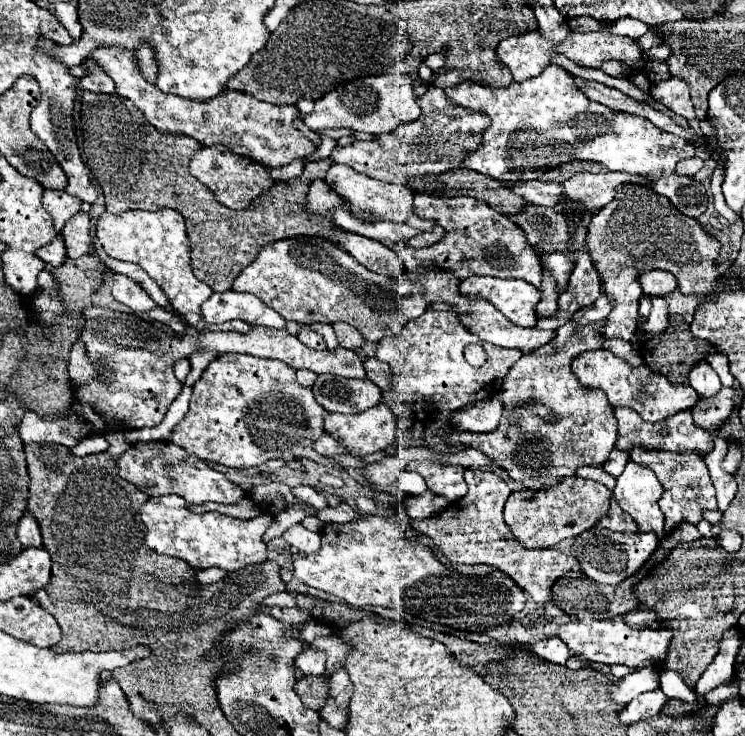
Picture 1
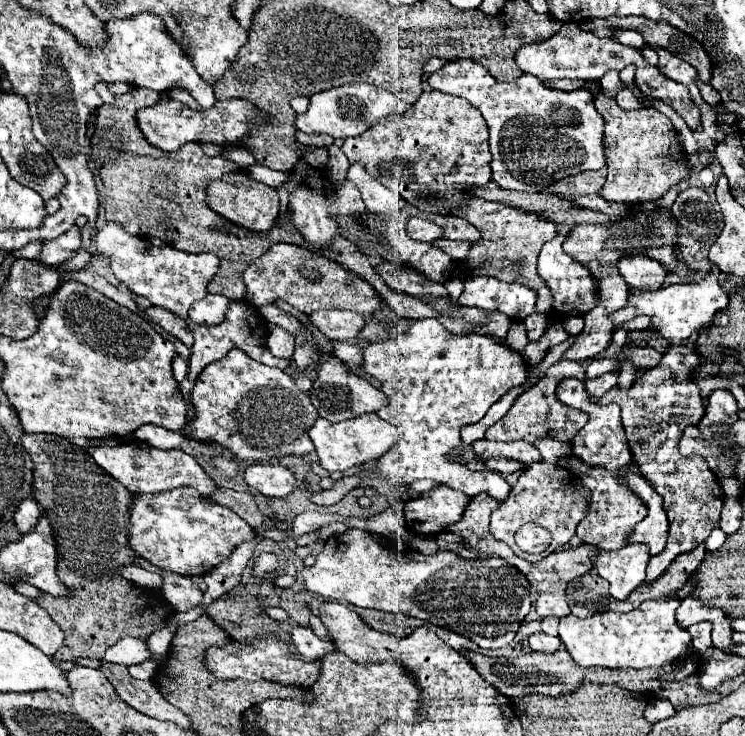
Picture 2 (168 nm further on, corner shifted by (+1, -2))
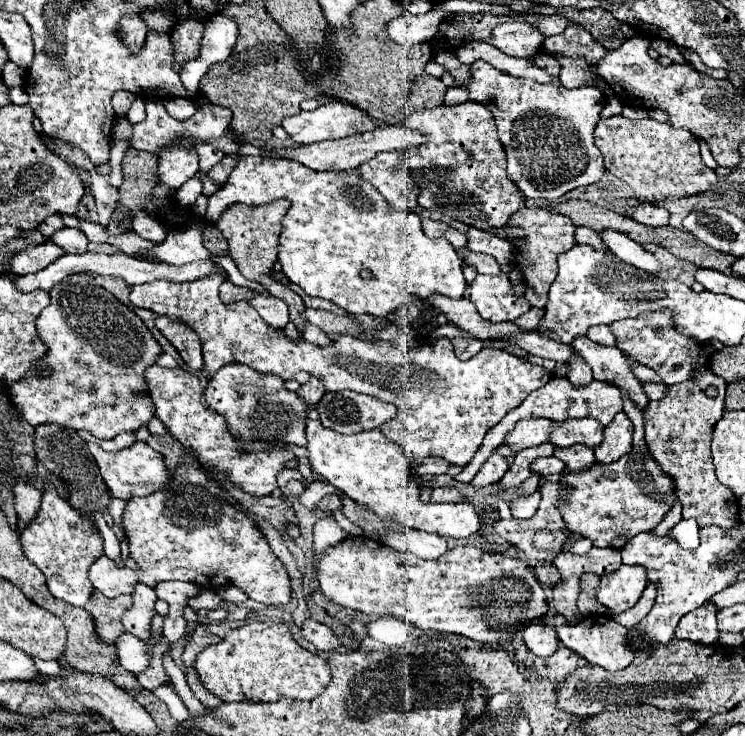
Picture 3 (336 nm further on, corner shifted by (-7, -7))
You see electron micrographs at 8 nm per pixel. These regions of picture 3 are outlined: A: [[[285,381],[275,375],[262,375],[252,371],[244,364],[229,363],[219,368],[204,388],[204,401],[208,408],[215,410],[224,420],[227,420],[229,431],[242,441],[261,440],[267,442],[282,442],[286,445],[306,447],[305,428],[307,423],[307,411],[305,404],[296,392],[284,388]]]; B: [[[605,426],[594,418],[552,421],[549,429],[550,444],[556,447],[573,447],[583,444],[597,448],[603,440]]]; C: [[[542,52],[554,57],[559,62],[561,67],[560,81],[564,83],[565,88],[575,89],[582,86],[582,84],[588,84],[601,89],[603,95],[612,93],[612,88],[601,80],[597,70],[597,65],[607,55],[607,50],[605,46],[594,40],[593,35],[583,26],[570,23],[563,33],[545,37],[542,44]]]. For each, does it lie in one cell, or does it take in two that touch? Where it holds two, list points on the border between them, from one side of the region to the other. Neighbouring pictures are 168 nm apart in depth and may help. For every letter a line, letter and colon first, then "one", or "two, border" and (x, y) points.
A: one
B: one
C: two, border (553, 56), (558, 54), (580, 57), (588, 72), (600, 80)

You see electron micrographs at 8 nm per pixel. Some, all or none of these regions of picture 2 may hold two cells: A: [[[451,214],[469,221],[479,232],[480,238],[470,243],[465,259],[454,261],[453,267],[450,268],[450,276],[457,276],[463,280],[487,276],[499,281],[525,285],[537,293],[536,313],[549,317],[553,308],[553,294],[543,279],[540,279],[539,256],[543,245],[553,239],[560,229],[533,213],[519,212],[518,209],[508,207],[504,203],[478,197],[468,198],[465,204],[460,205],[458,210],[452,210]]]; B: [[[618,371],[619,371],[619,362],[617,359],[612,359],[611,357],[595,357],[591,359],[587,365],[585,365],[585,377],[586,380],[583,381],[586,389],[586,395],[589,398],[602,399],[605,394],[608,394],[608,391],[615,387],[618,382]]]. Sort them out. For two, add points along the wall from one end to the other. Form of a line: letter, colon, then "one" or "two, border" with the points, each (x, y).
A: one
B: two, border (617, 374), (603, 373), (598, 377), (586, 379)

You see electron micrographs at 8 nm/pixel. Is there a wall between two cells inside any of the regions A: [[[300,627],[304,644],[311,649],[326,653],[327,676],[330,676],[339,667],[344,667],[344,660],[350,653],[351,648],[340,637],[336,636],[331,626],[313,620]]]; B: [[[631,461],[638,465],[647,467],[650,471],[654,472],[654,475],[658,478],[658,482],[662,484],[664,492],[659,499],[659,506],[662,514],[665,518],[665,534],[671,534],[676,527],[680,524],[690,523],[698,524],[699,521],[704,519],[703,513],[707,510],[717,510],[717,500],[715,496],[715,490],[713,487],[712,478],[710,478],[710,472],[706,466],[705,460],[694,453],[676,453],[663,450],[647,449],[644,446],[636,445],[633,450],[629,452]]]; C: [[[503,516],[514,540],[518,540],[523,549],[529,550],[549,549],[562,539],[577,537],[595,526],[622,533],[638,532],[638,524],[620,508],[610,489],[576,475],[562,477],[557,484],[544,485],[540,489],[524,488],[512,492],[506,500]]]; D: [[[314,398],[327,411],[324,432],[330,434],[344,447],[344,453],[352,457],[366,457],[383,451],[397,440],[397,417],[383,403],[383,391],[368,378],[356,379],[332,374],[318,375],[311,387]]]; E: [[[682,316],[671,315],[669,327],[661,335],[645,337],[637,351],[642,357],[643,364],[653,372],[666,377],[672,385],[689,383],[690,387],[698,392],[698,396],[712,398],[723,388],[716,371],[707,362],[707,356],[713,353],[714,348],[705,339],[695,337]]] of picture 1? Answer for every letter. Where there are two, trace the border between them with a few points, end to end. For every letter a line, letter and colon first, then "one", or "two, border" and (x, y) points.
A: two, border (333, 633), (318, 636), (307, 644)
B: one
C: two, border (613, 496), (609, 500), (608, 508), (596, 525)
D: two, border (382, 402), (380, 401), (376, 405), (357, 413), (334, 412), (327, 414)
E: two, border (706, 361), (699, 361), (686, 374), (688, 382)

